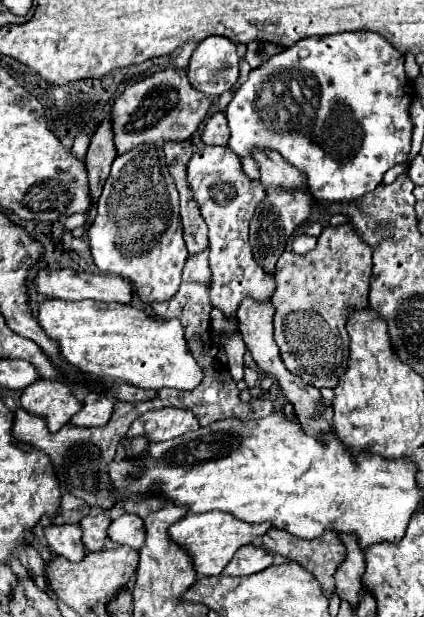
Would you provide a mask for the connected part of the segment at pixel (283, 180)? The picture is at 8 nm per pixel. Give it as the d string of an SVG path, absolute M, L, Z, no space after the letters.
M252 151L252 159L260 165L260 181L268 187L280 187L284 191L304 189L308 191L308 179L304 179L304 173L286 163L276 151Z

